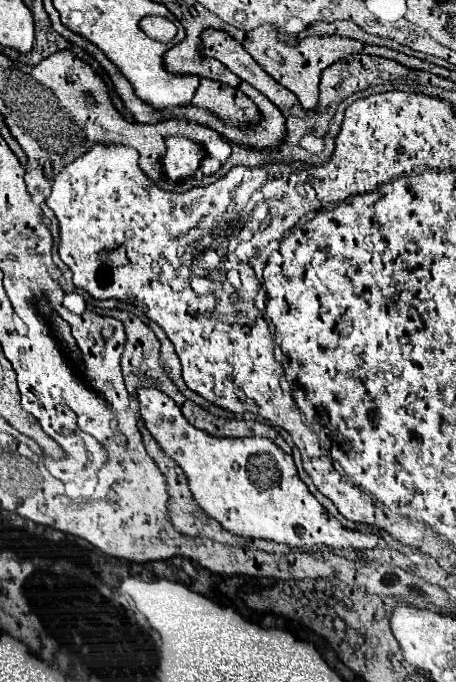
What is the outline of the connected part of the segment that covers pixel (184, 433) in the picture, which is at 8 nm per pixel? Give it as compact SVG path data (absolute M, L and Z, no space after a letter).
M140 388L136 392L140 402L140 416L144 420L144 426L150 430L150 434L158 440L160 448L176 460L176 464L188 474L190 492L194 494L196 502L204 512L212 518L216 518L228 532L244 536L244 538L262 538L272 540L278 544L286 544L290 548L318 548L328 546L334 550L368 550L378 546L380 538L376 534L346 530L336 518L330 520L330 514L326 508L308 492L306 484L298 478L294 460L290 454L280 450L274 442L268 438L218 438L212 434L206 434L200 428L194 428L182 414L180 406L158 388Z

